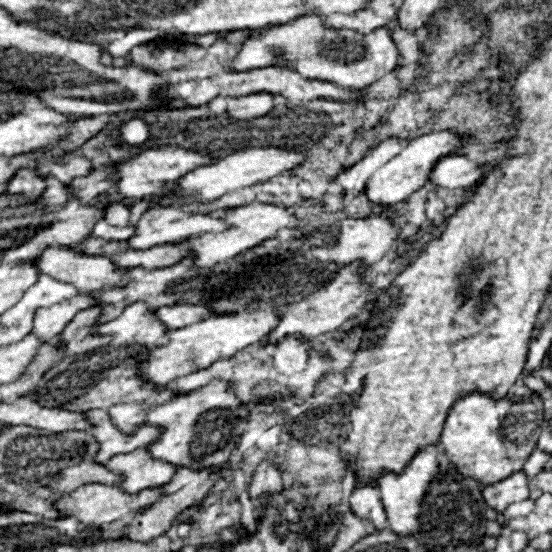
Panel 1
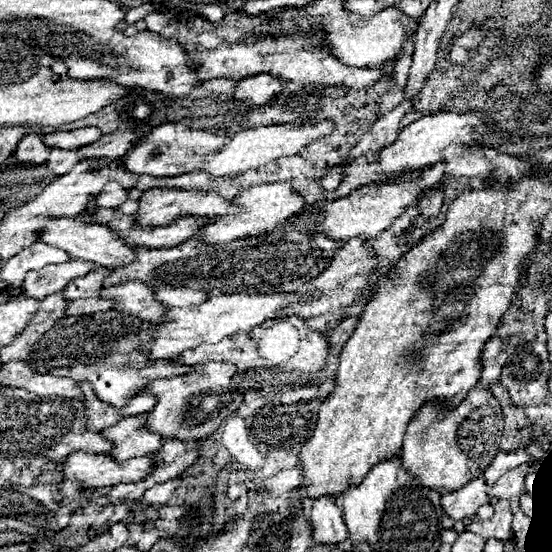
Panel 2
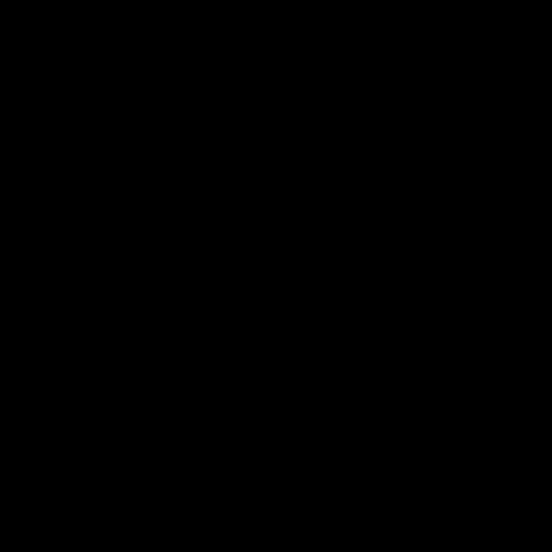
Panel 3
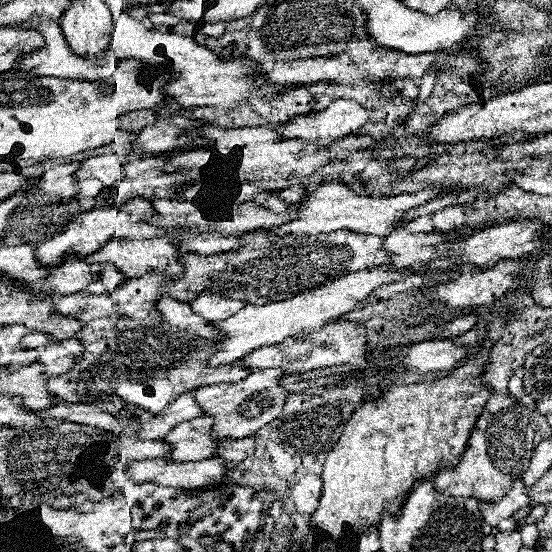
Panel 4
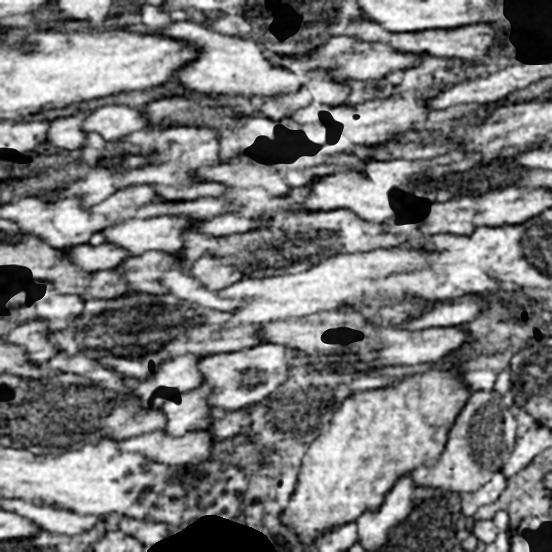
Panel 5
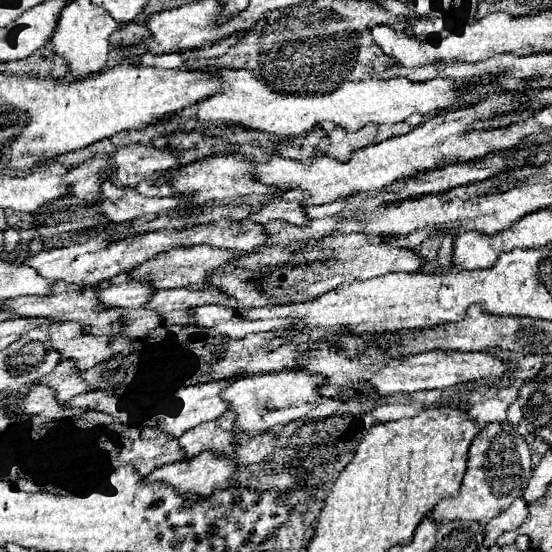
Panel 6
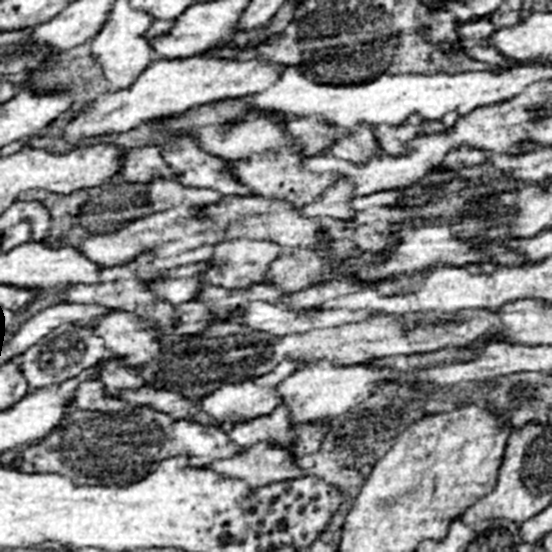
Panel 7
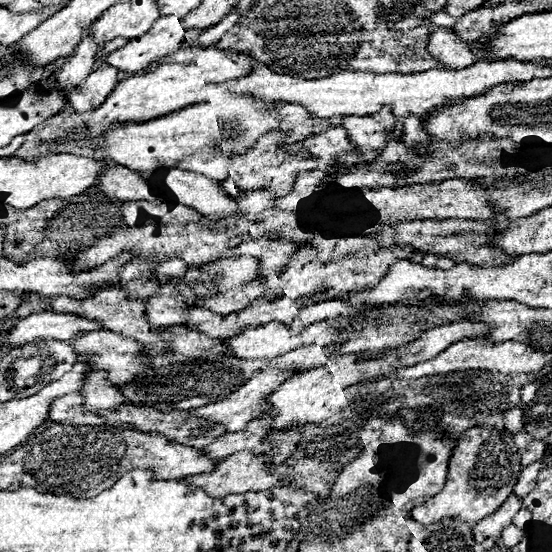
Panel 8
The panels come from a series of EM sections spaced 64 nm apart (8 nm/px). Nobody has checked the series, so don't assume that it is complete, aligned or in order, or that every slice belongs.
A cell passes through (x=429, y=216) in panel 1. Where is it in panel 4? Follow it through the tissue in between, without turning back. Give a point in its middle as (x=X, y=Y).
(x=451, y=219)

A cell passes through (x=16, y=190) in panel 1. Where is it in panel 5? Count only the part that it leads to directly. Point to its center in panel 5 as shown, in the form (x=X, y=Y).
(x=68, y=134)

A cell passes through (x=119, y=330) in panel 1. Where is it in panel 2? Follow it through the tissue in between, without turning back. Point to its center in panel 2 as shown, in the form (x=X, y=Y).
(x=134, y=298)

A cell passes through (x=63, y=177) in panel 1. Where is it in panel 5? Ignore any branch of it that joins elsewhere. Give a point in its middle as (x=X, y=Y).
(x=112, y=122)

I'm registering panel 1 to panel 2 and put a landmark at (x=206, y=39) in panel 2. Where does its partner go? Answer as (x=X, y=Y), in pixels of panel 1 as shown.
(x=198, y=65)

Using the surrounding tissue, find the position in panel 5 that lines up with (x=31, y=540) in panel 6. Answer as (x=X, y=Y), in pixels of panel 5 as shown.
(x=17, y=497)

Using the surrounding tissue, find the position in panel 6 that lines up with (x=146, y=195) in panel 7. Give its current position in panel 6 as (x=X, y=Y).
(x=110, y=210)

